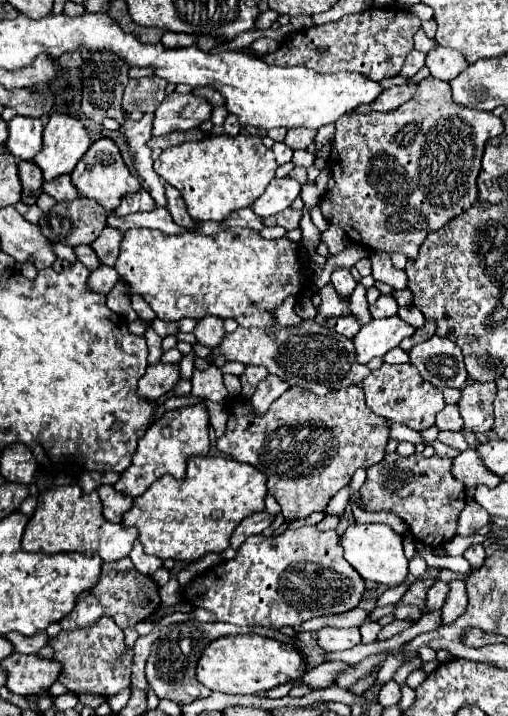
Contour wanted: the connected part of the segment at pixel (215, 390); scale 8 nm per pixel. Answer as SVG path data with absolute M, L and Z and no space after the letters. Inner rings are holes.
M225 362L223 368L217 368L215 364L211 364L207 370L195 370L193 372L193 378L191 378L191 384L193 384L193 390L191 394L195 398L205 398L205 400L211 400L216 403L226 404L229 401L229 394L223 384L223 374L237 374L241 376L245 364L241 362Z

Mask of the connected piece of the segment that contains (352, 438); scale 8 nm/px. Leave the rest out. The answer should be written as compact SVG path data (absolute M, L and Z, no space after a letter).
M291 386L285 394L271 404L265 416L253 416L249 410L249 400L237 398L229 404L229 422L221 438L217 438L217 448L231 458L253 464L259 472L267 476L269 494L281 504L281 514L291 518L307 518L317 510L325 510L329 500L351 480L357 468L369 468L383 460L387 446L387 428L381 416L375 416L365 400L363 390L349 386L345 390L335 390L327 396L315 396L303 388Z

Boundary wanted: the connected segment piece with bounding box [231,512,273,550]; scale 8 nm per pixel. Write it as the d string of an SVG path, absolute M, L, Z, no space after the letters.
M267 512L261 514L253 514L245 518L238 526L237 530L231 536L231 546L237 550L241 546L241 542L249 536L249 534L261 534L269 524L273 522L273 516Z

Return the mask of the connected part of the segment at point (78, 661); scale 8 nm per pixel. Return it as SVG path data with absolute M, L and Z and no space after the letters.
M105 616L95 626L73 632L61 630L55 638L49 638L47 644L55 650L53 660L61 664L59 682L71 692L91 692L109 698L131 686L133 648L125 646L123 632L111 618Z

